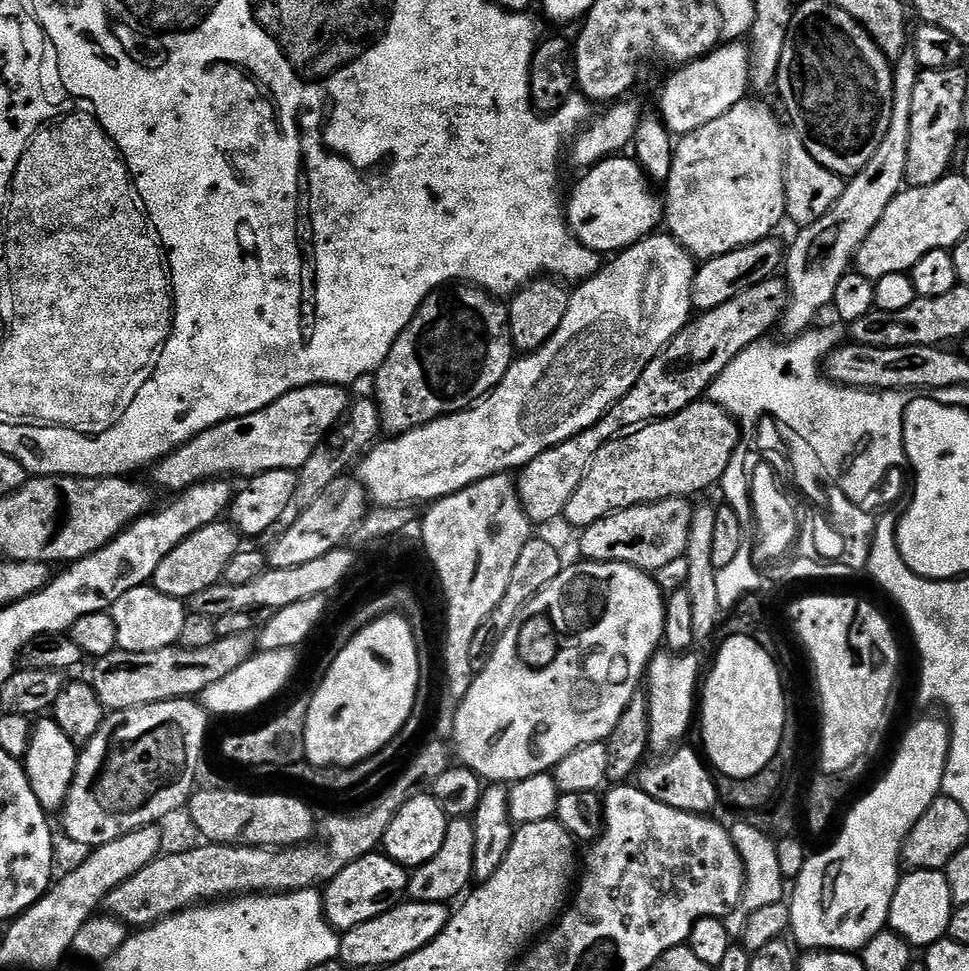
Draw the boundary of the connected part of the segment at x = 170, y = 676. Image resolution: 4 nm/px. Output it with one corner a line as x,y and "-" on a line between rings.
243,632
219,637
210,646
201,648
173,646
149,652
117,650
95,661
96,669
92,672
90,683
104,708
114,712
154,702
196,698
214,686
214,682
238,670
238,666
249,660
257,648
257,637
252,632

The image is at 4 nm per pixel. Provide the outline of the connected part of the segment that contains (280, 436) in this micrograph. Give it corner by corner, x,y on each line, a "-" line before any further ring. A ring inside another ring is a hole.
311,384
296,388
254,414
210,426
151,465
151,483
157,489
165,488
168,494
179,494
213,478
232,478
232,475
251,478
266,470
299,470
343,421
350,407
348,392
347,387
339,384

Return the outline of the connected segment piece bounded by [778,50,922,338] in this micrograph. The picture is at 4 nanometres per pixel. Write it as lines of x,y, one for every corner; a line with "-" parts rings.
911,50
904,51
894,62
892,70
892,117
886,138
874,150
866,166
845,183
842,198
834,202
830,214
818,218
810,226
797,231
796,241
786,248
786,283
788,285
788,307
784,310
778,325
785,337
800,336
817,323
816,315
827,309
834,298
838,282
853,267
856,251
866,242
870,230
878,226
878,218
886,214
886,206
906,185
906,158
910,150
910,106
914,106
914,86
922,69

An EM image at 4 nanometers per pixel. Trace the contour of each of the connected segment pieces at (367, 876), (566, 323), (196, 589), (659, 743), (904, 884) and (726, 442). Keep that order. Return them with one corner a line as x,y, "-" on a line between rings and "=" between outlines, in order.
379,851
358,858
346,870
342,870
323,889
324,911
337,929
347,930
370,918
378,918
386,910
396,907
405,899
410,879
409,869
394,862
387,854
=
671,234
660,235
645,236
634,246
624,249
623,252
615,253
614,258
609,259
612,261
609,264
607,261
595,276
577,283
571,289
568,298
566,318
562,318
562,326
558,326
558,330
554,330
550,342
546,342
546,346
542,346
537,352
530,352
513,359
511,366
502,378
502,382
493,392
489,392
484,399
476,401
471,408
463,408
461,412
454,412
450,416
439,416
437,420
431,420
429,424
412,428
409,432
402,432
393,435
391,438
384,438
388,440
381,439
375,446
369,447
366,452
368,457
361,462
360,472
358,471
358,478
364,483
364,488
368,491
369,497
376,504
412,504
417,502
416,500
435,502
442,499
443,496
449,496
463,488
469,488
474,482
485,480
487,476
498,476
512,470
508,468
519,470
534,458
538,458
538,454
542,454
547,448
552,448
555,444
563,442
563,440
569,440
574,434
578,434
600,421
604,417
604,413
634,387
642,374
642,370
646,370
646,366
651,360
688,325
694,312
692,287
694,286
694,278
698,267
697,261
=
223,519
215,520
210,526
202,526
202,530
194,530
194,534
178,542
178,546
174,546
174,550
170,550
170,554
158,562
158,570
154,570
150,581
151,587
170,598
191,601
194,594
210,590
210,586
224,580
224,571
241,548
242,537
236,531
235,524
=
657,650
657,652
655,652
654,655
652,656
652,660
648,664
648,671
646,673
646,688
648,684
648,689
646,689
646,695
648,698
648,709
650,710
650,734
649,734
648,746
649,746
649,749
651,749
653,753
656,752
656,754
667,754
673,751
673,749
675,749
677,745
679,745
681,741
683,741
680,739
682,739
683,736
686,735
687,732
691,730
692,719
694,719
695,716
697,719
697,716
698,716
698,685
701,683
701,680
702,680
702,672
700,676
700,660
698,657
695,656
694,653
695,651
692,651
692,650
689,650
687,652
674,652
671,650
=
908,870
901,875
898,886
894,890
887,927
917,949
924,950
928,945
948,936
953,911
950,882
946,882
943,871
=
707,398
686,406
678,414
621,434
598,450
578,490
566,502
563,519
569,520
576,530
583,530
619,508
653,504
675,496
692,498
695,492
704,492
711,484
723,481
740,437
735,417

